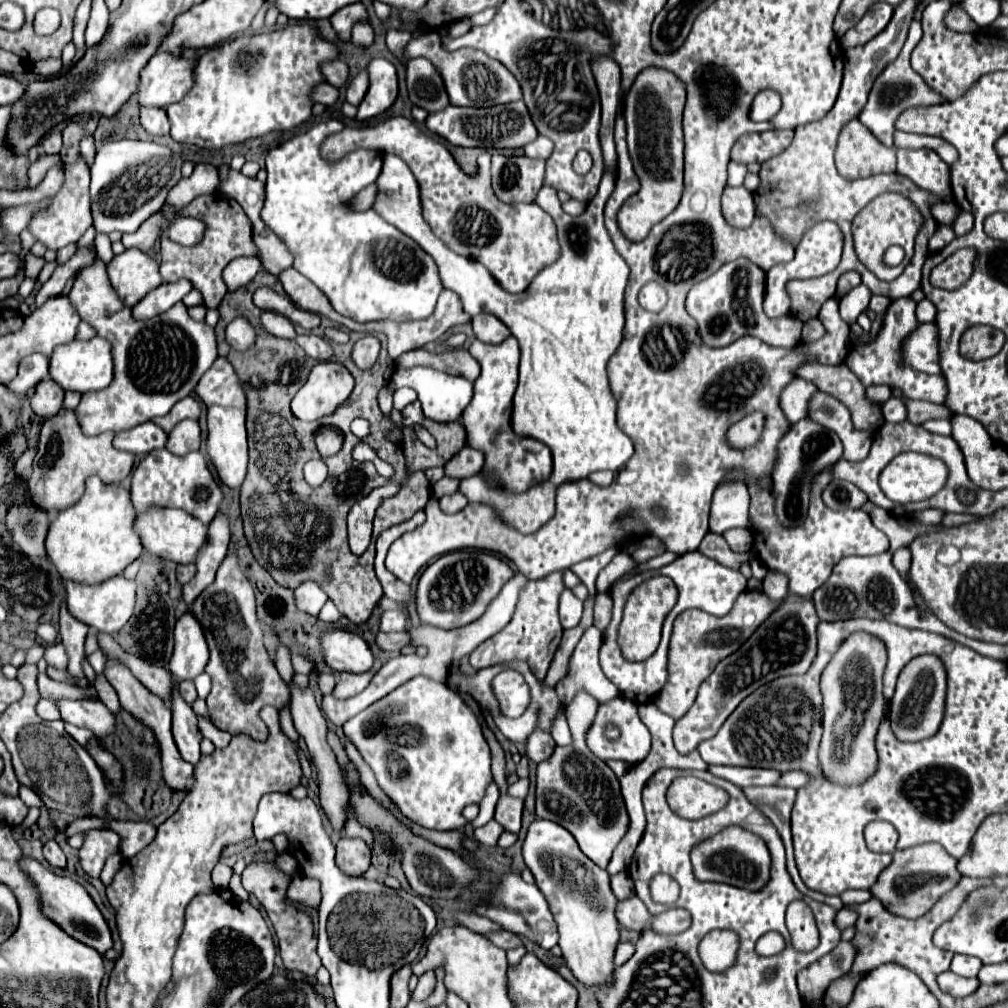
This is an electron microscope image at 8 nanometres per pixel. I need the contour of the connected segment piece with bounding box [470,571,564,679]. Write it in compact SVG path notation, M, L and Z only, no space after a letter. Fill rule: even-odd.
M562 571L552 573L540 581L528 581L518 595L518 605L508 625L502 631L498 631L494 637L480 643L478 649L472 651L470 665L478 671L482 667L490 667L498 663L524 661L528 663L532 673L538 675L536 679L544 679L562 637L562 625L558 621L558 599L562 591L564 591Z

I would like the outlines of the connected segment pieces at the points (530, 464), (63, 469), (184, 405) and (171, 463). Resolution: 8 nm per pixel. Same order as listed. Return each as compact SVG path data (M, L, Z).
M506 337L498 345L475 340L469 352L482 367L480 377L474 381L474 397L462 413L462 425L466 427L466 445L484 453L482 475L496 489L520 495L530 487L544 483L552 475L550 449L532 437L520 437L512 431L512 397L519 377L520 348L514 337Z
M60 411L56 417L50 417L42 425L38 451L34 457L34 469L28 479L28 497L48 515L54 515L70 505L74 505L84 493L84 481L92 475L98 475L104 483L120 483L132 471L134 457L124 451L114 451L112 447L114 433L102 433L88 437L80 431L74 411Z
M184 397L182 401L178 401L172 411L164 417L158 417L158 419L152 419L158 427L162 427L166 433L172 431L172 427L176 423L180 423L182 419L198 419L200 417L200 403L194 399L194 397Z
M166 449L152 451L134 469L130 493L132 493L132 505L136 511L146 511L146 507L150 505L176 507L200 519L204 525L208 525L214 519L222 503L222 491L208 469L208 459L200 451L192 451L184 457L176 457Z

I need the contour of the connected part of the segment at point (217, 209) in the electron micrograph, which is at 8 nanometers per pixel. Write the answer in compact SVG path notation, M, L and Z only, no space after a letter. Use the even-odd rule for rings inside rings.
M222 193L202 195L196 197L186 209L184 215L198 217L204 221L206 231L200 243L192 247L184 247L180 243L170 241L168 237L162 237L162 263L160 263L160 275L164 281L176 281L176 279L190 279L194 283L194 289L198 289L204 295L204 303L208 309L218 307L222 297L226 295L226 283L222 279L224 267L244 253L252 253L252 257L258 255L258 247L252 239L252 221L246 217L242 207L234 201L224 197Z

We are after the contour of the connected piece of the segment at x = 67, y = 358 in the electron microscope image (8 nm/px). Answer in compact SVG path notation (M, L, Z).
M92 337L88 341L74 339L62 347L56 347L50 357L50 377L56 381L64 391L100 391L110 385L112 381L112 353L110 343L102 337Z

